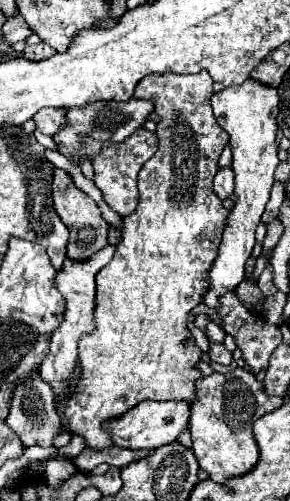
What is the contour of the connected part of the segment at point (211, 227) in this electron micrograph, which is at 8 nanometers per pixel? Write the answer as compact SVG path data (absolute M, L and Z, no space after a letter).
M198 72L198 74L148 74L144 78L144 82L138 82L134 96L142 98L142 100L150 100L154 104L154 112L160 116L160 122L156 124L156 136L158 136L158 152L142 166L140 176L138 176L138 190L140 190L140 202L136 206L136 210L128 216L122 218L122 238L116 244L116 252L114 258L108 262L108 266L104 266L98 274L96 274L96 326L90 334L84 334L80 338L80 378L76 384L76 390L72 394L72 398L68 400L66 406L66 422L68 422L68 430L72 434L80 434L86 438L86 446L92 448L106 448L112 446L110 436L102 430L102 422L120 416L124 412L128 412L130 408L134 408L138 402L142 400L194 400L194 382L202 376L194 366L200 360L202 352L200 348L194 344L194 338L190 334L190 330L186 328L186 320L190 316L190 310L194 306L200 304L200 296L206 290L206 274L208 268L212 266L216 254L218 254L218 244L222 240L222 230L228 218L228 210L222 206L222 200L216 198L216 192L212 190L212 178L218 172L218 158L224 150L224 146L230 142L228 132L216 122L214 114L212 114L212 106L210 106L210 98L212 98L212 78L208 72Z

